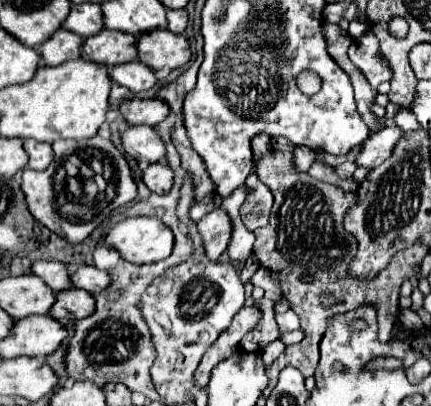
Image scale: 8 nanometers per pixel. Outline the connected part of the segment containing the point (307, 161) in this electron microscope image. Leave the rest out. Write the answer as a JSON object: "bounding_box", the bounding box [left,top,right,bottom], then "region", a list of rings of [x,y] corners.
{"bounding_box":[293,147,315,171],"region":[[[295,147],[293,149],[293,161],[295,161],[295,167],[299,171],[309,171],[311,163],[315,161],[315,151],[309,149],[309,147]]]}

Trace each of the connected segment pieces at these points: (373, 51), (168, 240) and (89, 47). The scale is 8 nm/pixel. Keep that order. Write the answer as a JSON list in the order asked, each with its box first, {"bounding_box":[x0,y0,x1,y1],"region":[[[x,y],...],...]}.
[{"bounding_box":[349,31,391,89],"region":[[[367,31],[365,35],[353,39],[349,47],[349,59],[375,89],[379,83],[391,79],[391,67],[385,63],[385,57],[381,57],[379,41],[373,31]]]},{"bounding_box":[105,217,175,265],"region":[[[133,217],[117,223],[107,233],[105,243],[117,249],[123,259],[143,265],[169,257],[175,237],[157,217]]]},{"bounding_box":[81,29,137,65],"region":[[[103,29],[85,39],[81,55],[103,65],[119,65],[137,59],[137,37],[123,31]]]}]

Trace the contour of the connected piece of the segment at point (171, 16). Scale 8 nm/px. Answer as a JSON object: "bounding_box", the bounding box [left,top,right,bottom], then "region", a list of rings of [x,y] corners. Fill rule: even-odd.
{"bounding_box":[167,9,189,33],"region":[[[175,9],[175,11],[169,11],[167,13],[167,29],[173,31],[173,33],[183,33],[187,29],[187,23],[189,23],[189,17],[187,17],[187,11],[185,9]]]}

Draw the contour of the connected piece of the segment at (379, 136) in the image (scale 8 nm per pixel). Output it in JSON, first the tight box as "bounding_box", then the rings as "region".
{"bounding_box":[357,125,405,167],"region":[[[387,125],[383,133],[375,133],[375,137],[367,137],[363,151],[357,157],[357,165],[363,167],[379,167],[383,161],[387,161],[397,145],[397,141],[405,137],[403,129],[399,125]]]}

